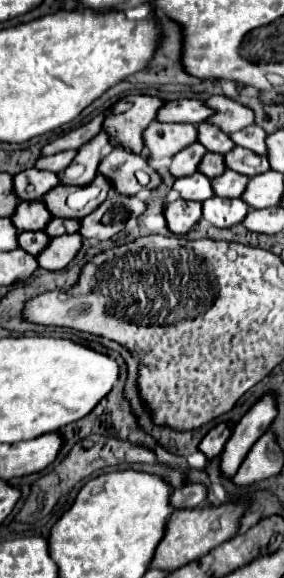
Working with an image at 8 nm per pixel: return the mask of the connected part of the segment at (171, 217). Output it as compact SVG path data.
M177 199L165 207L165 217L171 233L187 235L201 219L203 205L199 201L183 201Z

